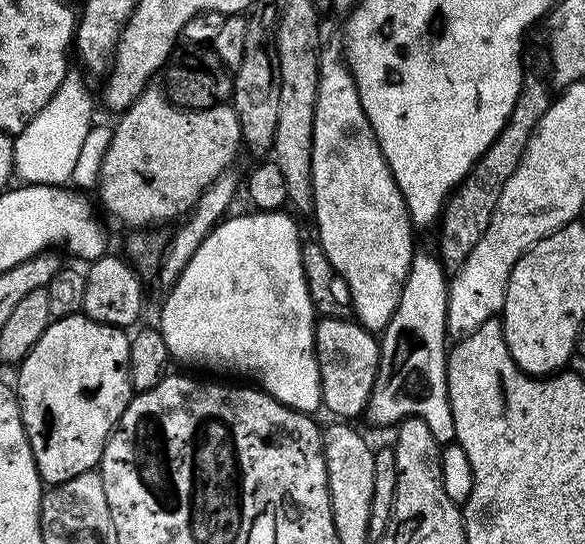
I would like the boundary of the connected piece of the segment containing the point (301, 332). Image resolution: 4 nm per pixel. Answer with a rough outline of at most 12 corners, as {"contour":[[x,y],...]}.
{"contour":[[287,211],[220,221],[171,285],[173,361],[322,404]]}

